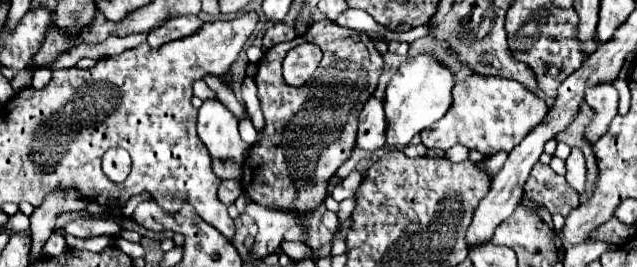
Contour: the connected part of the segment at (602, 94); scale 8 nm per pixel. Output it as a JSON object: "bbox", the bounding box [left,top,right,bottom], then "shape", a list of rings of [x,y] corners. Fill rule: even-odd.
{"bbox":[583,84,617,144],"shape":[[[605,84],[605,86],[595,86],[593,90],[587,90],[585,102],[589,104],[589,108],[595,112],[591,122],[585,126],[583,138],[589,144],[595,144],[607,130],[611,120],[617,116],[617,90],[613,88],[613,84]]]}

